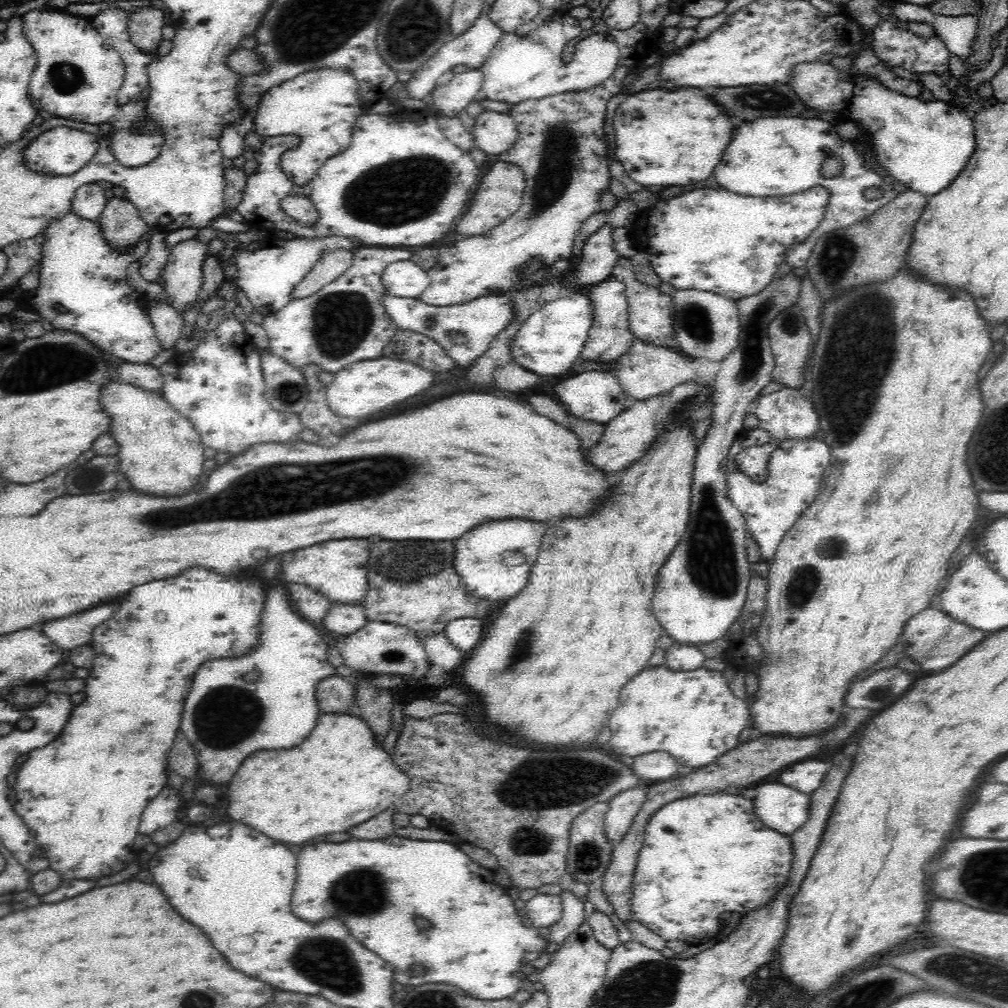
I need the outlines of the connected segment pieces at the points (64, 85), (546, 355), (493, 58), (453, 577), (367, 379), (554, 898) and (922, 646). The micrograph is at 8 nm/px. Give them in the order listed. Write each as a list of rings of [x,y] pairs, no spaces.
[[[51,7],[48,11],[36,8],[23,14],[22,27],[24,35],[36,53],[36,68],[30,78],[29,96],[37,100],[40,110],[54,117],[103,127],[109,133],[110,151],[114,153],[114,158],[128,168],[146,165],[160,154],[164,134],[161,132],[162,129],[155,127],[148,134],[134,135],[131,132],[135,122],[147,117],[145,112],[147,99],[143,101],[135,99],[124,106],[118,104],[118,91],[122,86],[126,67],[118,51],[114,50],[92,26],[90,18],[78,17],[55,7]]]
[[[574,292],[571,296],[558,296],[540,307],[524,320],[520,332],[512,344],[512,356],[526,370],[540,376],[558,376],[571,370],[572,364],[581,357],[592,327],[592,301],[588,295]]]
[[[569,14],[546,21],[526,36],[503,34],[479,68],[482,71],[481,94],[488,100],[515,105],[528,99],[540,100],[563,92],[586,90],[604,82],[618,64],[619,46],[608,32],[592,34],[578,40],[572,60],[565,63],[562,50],[580,34],[580,21]]]
[[[380,540],[370,548],[368,560],[368,584],[370,590],[360,606],[370,622],[392,623],[414,630],[418,639],[425,644],[425,638],[432,633],[443,634],[444,627],[457,618],[484,618],[491,601],[478,598],[466,590],[456,570],[454,570],[454,544],[452,542],[430,542],[430,540]]]
[[[385,357],[364,360],[345,366],[333,375],[333,380],[327,387],[326,402],[341,418],[366,418],[384,408],[390,408],[392,404],[398,404],[410,396],[428,390],[432,382],[435,382],[434,376],[436,373],[404,360]]]
[[[536,894],[525,902],[522,914],[530,918],[532,928],[548,928],[562,918],[560,895]]]
[[[926,608],[918,612],[906,622],[902,628],[898,642],[907,642],[906,656],[920,664],[924,670],[942,670],[960,660],[966,652],[978,646],[986,638],[986,631],[980,632],[974,628],[958,622],[945,612]]]

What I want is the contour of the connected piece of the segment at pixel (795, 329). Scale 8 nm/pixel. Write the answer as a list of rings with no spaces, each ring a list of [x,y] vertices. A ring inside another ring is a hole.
[[[796,304],[784,308],[777,317],[772,319],[768,326],[769,345],[774,356],[774,370],[772,372],[772,384],[783,384],[784,388],[798,388],[804,384],[803,368],[810,354],[810,342],[812,342],[806,319],[802,315],[802,308]]]

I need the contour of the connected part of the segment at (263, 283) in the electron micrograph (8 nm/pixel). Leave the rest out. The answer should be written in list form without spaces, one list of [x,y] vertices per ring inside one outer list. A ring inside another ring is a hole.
[[[336,235],[316,237],[315,239],[296,237],[296,265],[294,266],[286,266],[282,262],[270,262],[270,256],[258,256],[258,254],[250,254],[250,250],[242,250],[242,252],[238,252],[236,257],[237,286],[252,303],[253,310],[267,317],[278,312],[278,309],[291,301],[293,288],[314,268],[315,262],[318,262],[318,258],[324,252],[328,252],[328,250],[329,252],[332,250],[349,250],[352,252],[354,248],[356,248],[354,240],[348,237]]]

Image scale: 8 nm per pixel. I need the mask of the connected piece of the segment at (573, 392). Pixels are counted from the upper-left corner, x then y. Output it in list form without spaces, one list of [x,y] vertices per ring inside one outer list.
[[[610,370],[583,371],[574,376],[568,376],[568,380],[558,384],[554,392],[558,396],[556,400],[564,406],[568,414],[598,424],[606,424],[624,411],[624,402],[627,398],[618,377]]]

